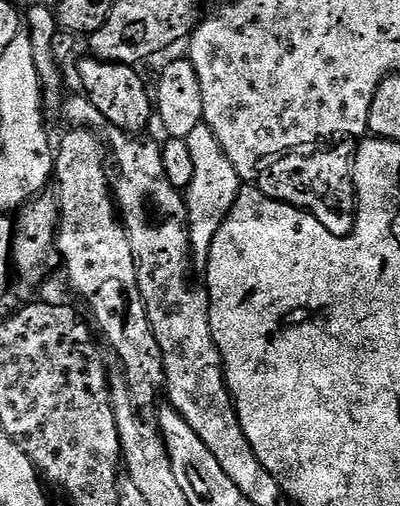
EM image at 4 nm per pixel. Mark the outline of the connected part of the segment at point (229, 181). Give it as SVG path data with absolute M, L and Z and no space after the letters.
M200 124L190 131L186 138L190 147L190 156L194 159L194 179L186 191L186 204L188 206L188 234L192 244L192 253L207 258L208 249L212 245L214 235L218 235L218 227L226 219L226 215L234 207L242 188L242 182L230 159L218 147L214 135L208 130L208 126Z

